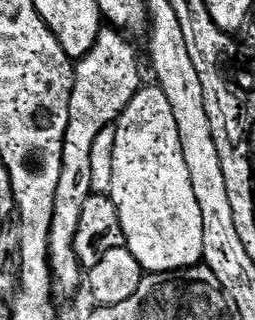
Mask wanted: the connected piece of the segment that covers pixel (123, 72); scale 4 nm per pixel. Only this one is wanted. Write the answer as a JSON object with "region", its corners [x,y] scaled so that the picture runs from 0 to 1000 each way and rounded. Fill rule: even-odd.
{"region":[[[408,84],[392,91],[380,134],[329,178],[290,194],[294,256],[286,259],[286,297],[271,309],[271,397],[255,397],[255,459],[239,484],[239,559],[224,572],[224,613],[208,622],[208,709],[192,728],[192,803],[200,809],[200,850],[216,900],[235,919],[278,928],[310,903],[310,888],[329,888],[333,844],[302,803],[302,709],[318,700],[318,656],[333,634],[361,616],[365,584],[365,447],[380,422],[412,409],[412,397],[447,391],[467,366],[522,322],[522,297],[537,297],[565,263],[561,228],[545,219],[545,166],[502,106],[447,88]]]}

